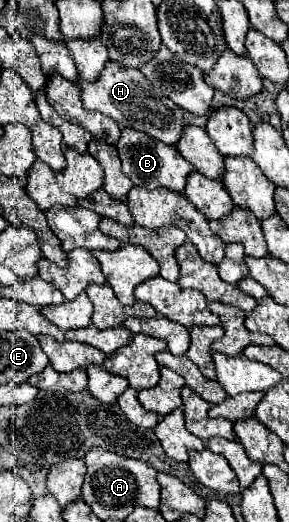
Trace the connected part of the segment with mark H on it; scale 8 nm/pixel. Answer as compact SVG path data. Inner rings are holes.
M107 62L105 70L95 82L77 80L83 92L83 104L89 110L97 110L109 118L113 118L123 128L133 128L139 132L145 132L161 142L177 144L183 128L185 128L185 110L181 110L173 100L165 98L161 90L157 90L137 68L125 68L115 62Z

